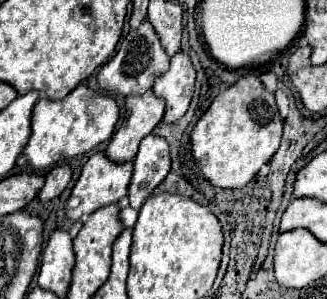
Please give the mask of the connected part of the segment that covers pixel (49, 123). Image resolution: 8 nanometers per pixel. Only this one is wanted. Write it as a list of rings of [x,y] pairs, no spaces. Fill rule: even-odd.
[[[79,84],[69,96],[61,98],[61,100],[47,100],[47,98],[41,98],[35,108],[33,108],[33,122],[31,122],[31,128],[33,128],[33,134],[23,150],[27,162],[31,164],[33,170],[45,170],[45,168],[51,168],[55,166],[59,160],[67,160],[67,158],[75,158],[77,154],[85,154],[89,152],[91,148],[95,148],[97,144],[105,142],[111,138],[113,130],[115,130],[115,124],[119,120],[119,106],[115,102],[113,96],[107,96],[107,94],[99,94],[99,92],[93,92],[87,84]]]

